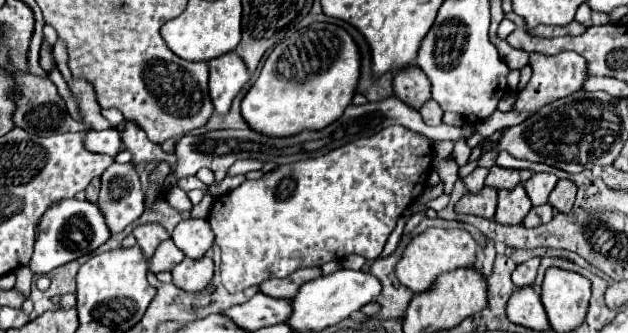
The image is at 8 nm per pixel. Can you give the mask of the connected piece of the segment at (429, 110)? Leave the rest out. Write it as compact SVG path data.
M429 99L429 103L425 103L419 109L419 113L423 115L423 121L427 125L441 125L443 123L443 111L441 111L441 107L433 99Z

